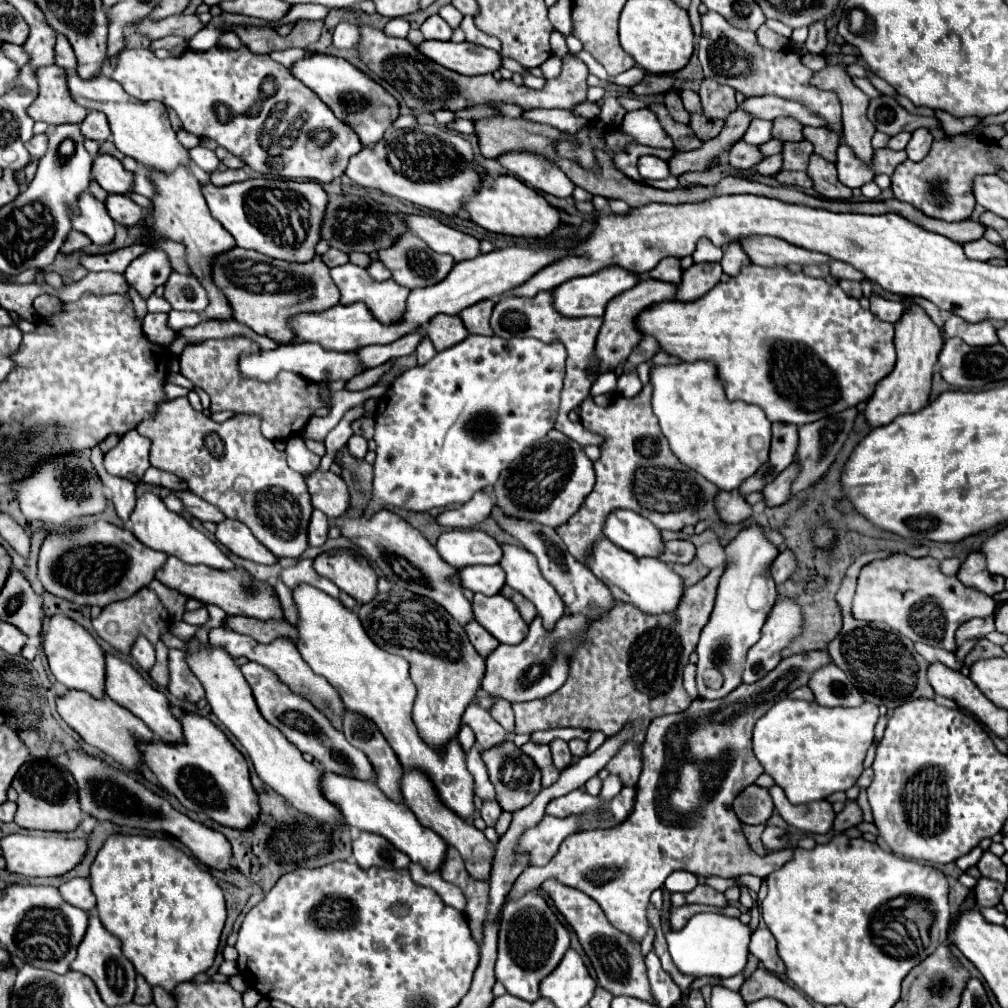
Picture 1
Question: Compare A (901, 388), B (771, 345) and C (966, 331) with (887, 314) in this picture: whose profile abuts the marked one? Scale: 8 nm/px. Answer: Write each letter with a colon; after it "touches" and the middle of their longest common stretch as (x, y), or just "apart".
A: touches (901, 316)
B: touches (879, 318)
C: apart

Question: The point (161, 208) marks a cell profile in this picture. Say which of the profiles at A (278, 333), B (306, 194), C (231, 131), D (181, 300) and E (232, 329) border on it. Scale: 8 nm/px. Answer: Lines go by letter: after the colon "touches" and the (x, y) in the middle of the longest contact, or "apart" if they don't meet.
A: touches (215, 284)
B: touches (215, 218)
C: apart
D: touches (205, 291)
E: touches (216, 318)

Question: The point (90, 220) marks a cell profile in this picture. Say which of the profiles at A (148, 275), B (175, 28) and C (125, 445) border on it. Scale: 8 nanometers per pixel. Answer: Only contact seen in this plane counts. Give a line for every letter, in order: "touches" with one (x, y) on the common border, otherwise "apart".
A: apart
B: apart
C: apart

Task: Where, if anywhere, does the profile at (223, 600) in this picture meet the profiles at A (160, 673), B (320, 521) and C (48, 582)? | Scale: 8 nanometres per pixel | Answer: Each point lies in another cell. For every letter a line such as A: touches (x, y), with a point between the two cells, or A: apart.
A: apart
B: apart
C: touches (160, 567)

